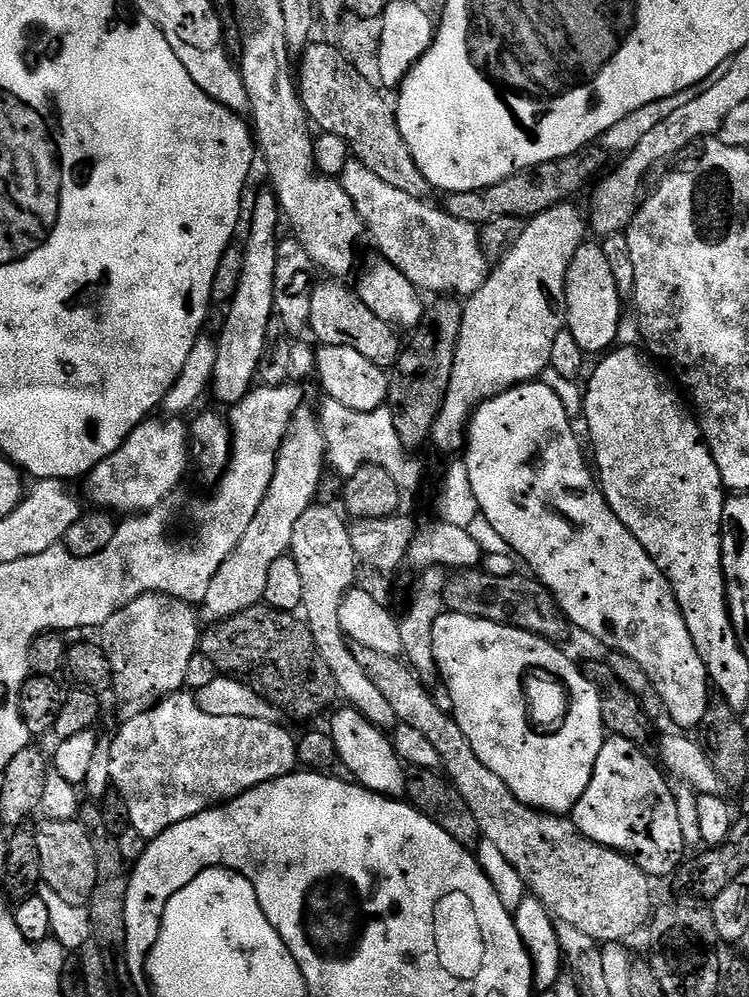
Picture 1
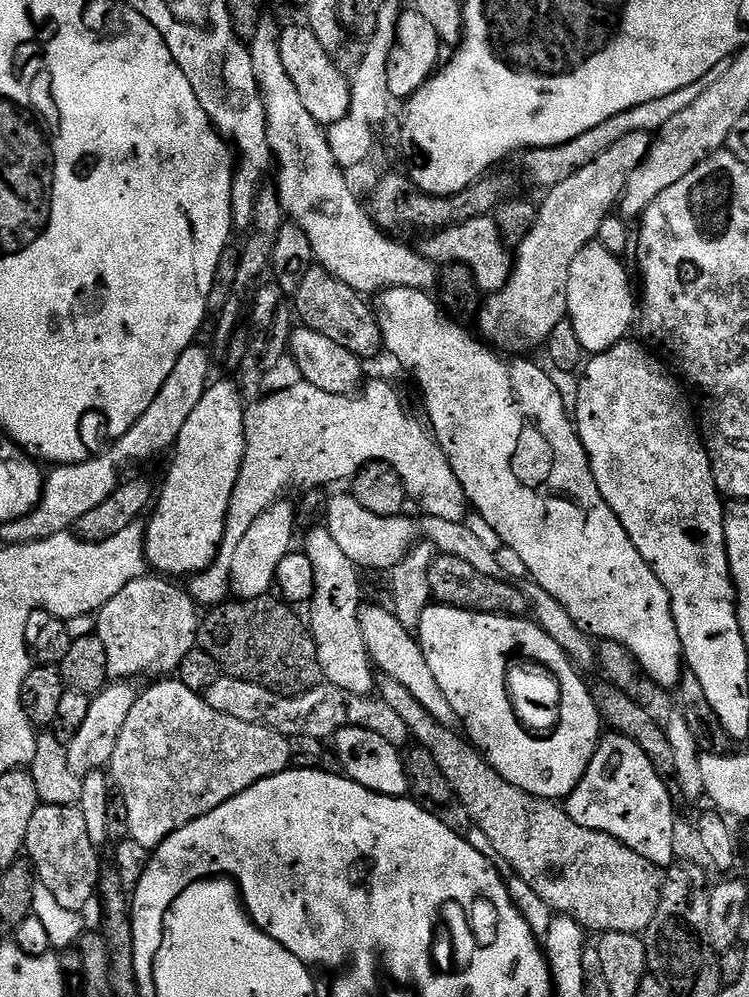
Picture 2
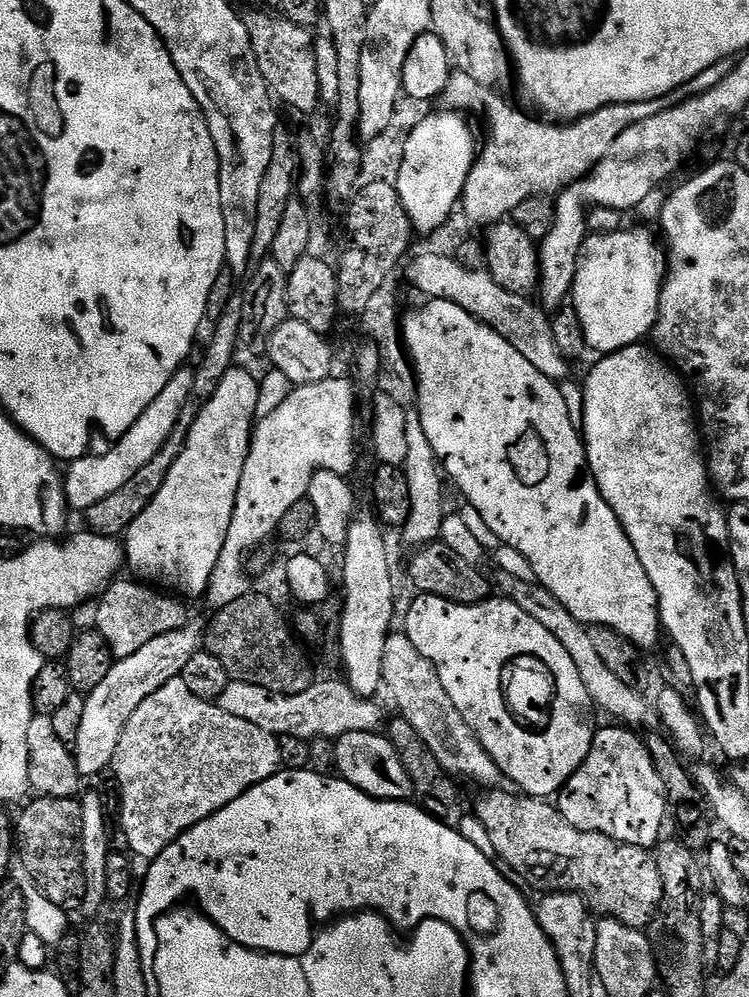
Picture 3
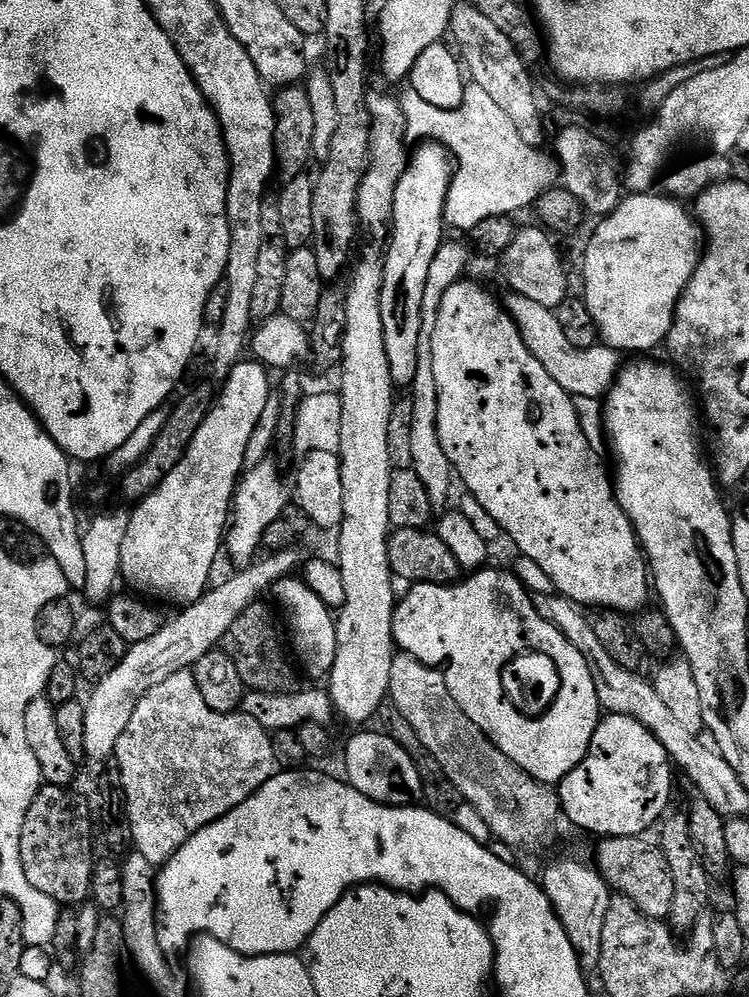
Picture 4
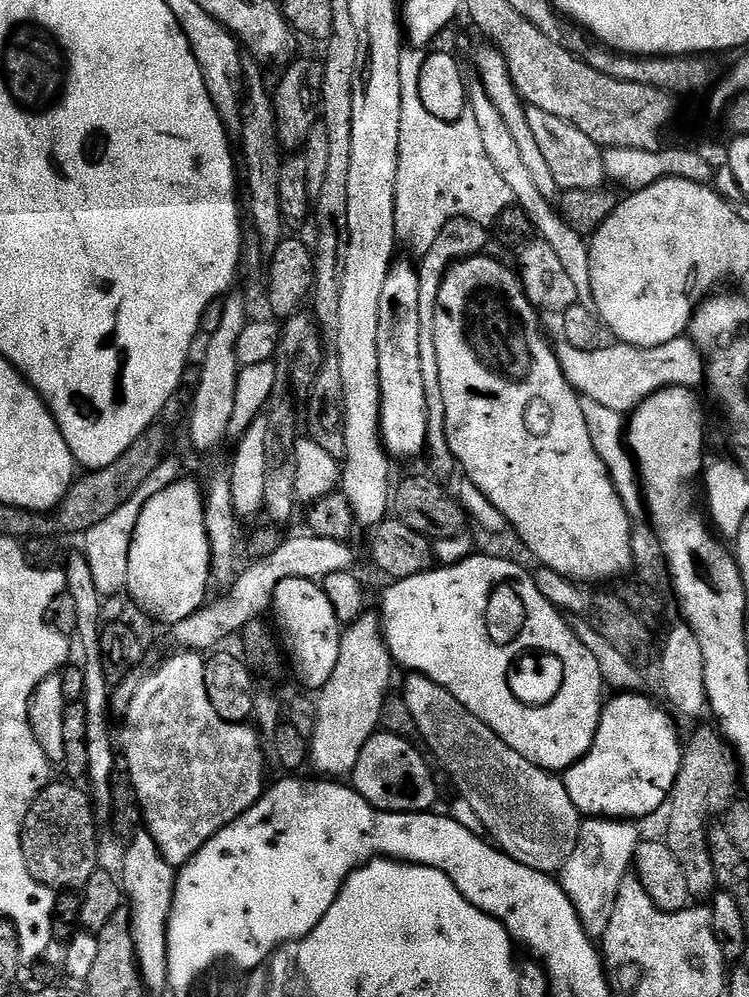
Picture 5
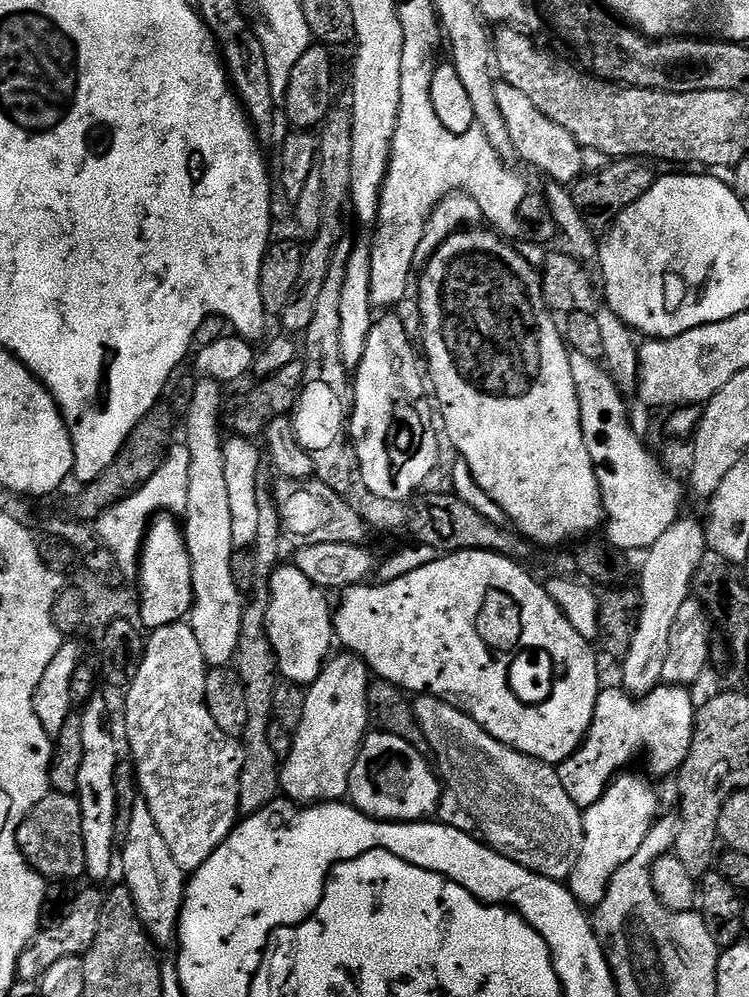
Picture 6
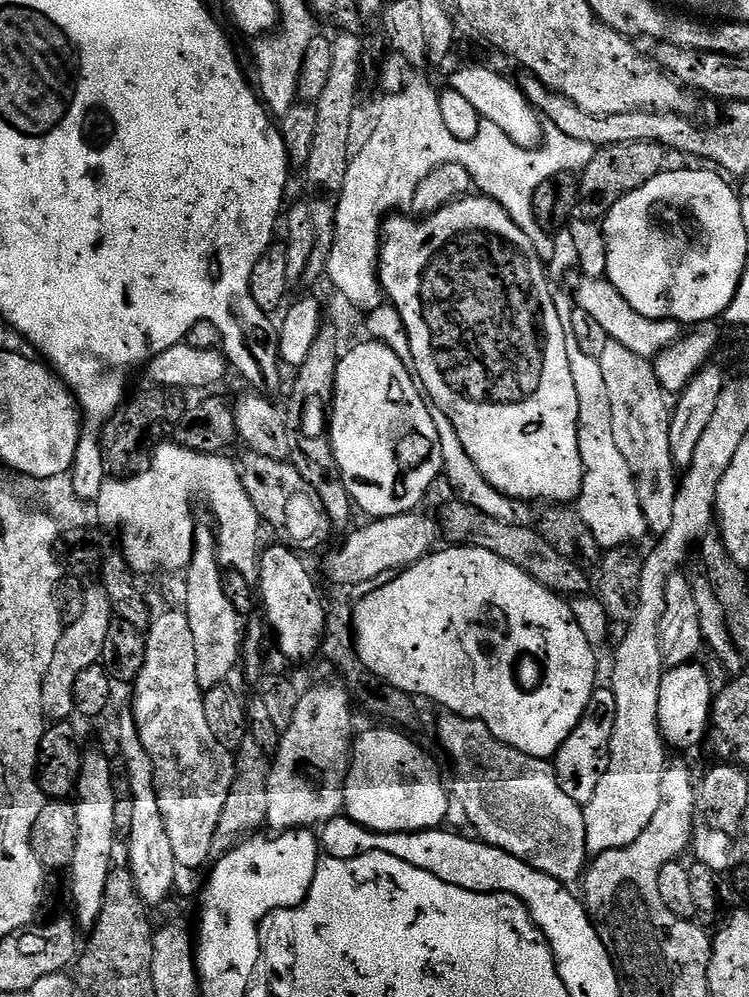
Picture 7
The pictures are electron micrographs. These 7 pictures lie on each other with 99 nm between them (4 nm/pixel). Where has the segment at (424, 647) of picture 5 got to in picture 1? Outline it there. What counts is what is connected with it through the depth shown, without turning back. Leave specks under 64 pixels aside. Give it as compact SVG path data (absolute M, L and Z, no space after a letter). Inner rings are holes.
M448 612L434 622L434 658L436 659L436 670L439 679L444 680L444 688L448 691L447 703L450 705L452 717L458 722L462 734L466 734L466 742L474 746L474 754L482 758L485 766L490 766L506 786L523 804L529 804L532 808L538 808L542 812L553 814L571 813L573 806L586 794L586 786L590 786L590 778L594 774L594 762L598 762L598 750L602 750L606 739L606 729L602 722L602 702L600 692L592 685L591 679L584 676L576 669L576 664L564 652L559 652L557 645L551 640L544 640L540 636L535 636L533 632L511 628L498 622L489 620L479 620L473 616L463 616Z

